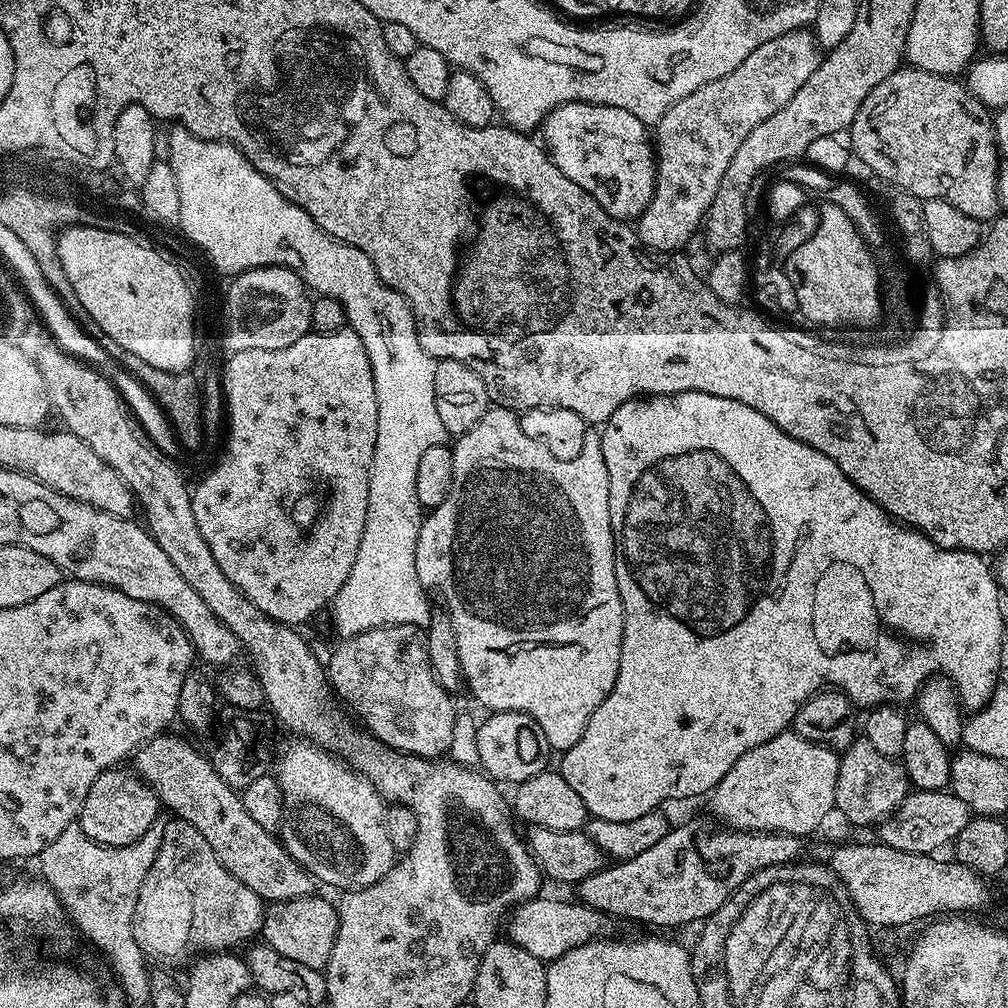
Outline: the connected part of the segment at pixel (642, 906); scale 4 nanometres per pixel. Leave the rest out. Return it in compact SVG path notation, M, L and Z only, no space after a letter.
M715 818L708 820L688 820L685 824L669 827L668 832L650 850L629 856L619 862L609 863L602 870L590 874L580 884L575 885L575 899L603 912L609 918L633 920L636 924L653 924L656 928L680 928L683 924L696 924L714 915L723 904L729 903L732 896L751 876L757 876L764 868L779 864L790 864L801 856L801 837L785 832L738 832L720 823Z

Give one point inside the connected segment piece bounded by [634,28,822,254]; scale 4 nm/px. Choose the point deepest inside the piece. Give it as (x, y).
(694, 141)

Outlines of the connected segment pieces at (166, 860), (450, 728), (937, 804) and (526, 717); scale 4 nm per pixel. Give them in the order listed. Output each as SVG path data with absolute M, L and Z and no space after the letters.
M172 818L164 825L162 846L158 846L154 866L150 866L142 890L138 890L138 906L132 920L134 942L153 961L188 962L194 954L236 950L239 944L247 945L261 935L265 907L265 901L250 886L242 886L218 862L210 842L202 838L193 824Z
M409 624L366 630L340 642L333 650L332 657L326 660L326 671L333 693L349 709L352 707L360 715L359 723L381 744L409 756L440 758L447 753L458 716L455 706L452 705L453 697L440 685L438 678L434 678L434 670L430 666L426 650L427 641L425 629L415 628Z
M912 790L888 817L880 821L878 840L879 843L894 850L936 854L943 844L951 845L955 841L962 826L966 826L969 819L970 813L966 802L962 802L962 798L955 796L951 790L938 792Z
M494 712L485 717L484 721L476 724L478 758L479 767L491 779L501 785L515 786L526 782L526 778L534 778L534 774L543 772L549 767L550 749L546 742L546 734L542 734L538 722L534 722L530 714Z

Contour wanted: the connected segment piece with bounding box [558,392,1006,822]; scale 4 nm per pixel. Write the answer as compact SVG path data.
M679 392L679 393L678 393L678 394L674 394L674 395L673 395L673 396L650 396L650 397L647 397L647 398L637 398L637 399L634 399L634 400L628 400L628 401L627 401L627 402L626 402L626 403L624 403L624 404L623 404L623 405L622 405L622 406L618 406L618 410L614 410L614 414L613 414L613 415L612 415L612 417L610 417L610 418L609 418L609 419L608 419L608 421L607 421L607 422L605 422L605 423L604 423L604 424L603 424L603 426L602 426L602 431L601 431L601 432L600 432L600 433L599 433L599 437L600 437L600 449L601 449L601 450L602 450L602 458L603 458L603 459L604 459L604 461L605 461L605 462L606 462L606 474L607 474L607 475L608 475L608 485L609 485L609 486L610 486L610 526L611 526L611 527L612 527L612 533L613 533L613 534L614 534L614 542L615 542L615 543L616 543L616 577L617 577L617 578L618 578L618 594L619 594L619 595L620 595L620 597L621 597L621 598L622 598L622 610L623 610L623 611L624 611L624 629L623 629L623 630L622 630L622 654L621 654L621 655L620 655L620 661L619 661L619 662L618 662L618 678L617 678L617 679L616 679L616 681L615 681L615 682L614 682L614 690L610 690L610 694L606 694L606 698L605 698L605 699L604 699L604 701L602 701L602 703L600 703L600 705L599 705L599 706L598 706L598 710L594 710L594 714L590 714L590 722L586 722L586 730L585 730L585 731L584 731L584 733L583 733L583 734L582 734L582 738L581 738L581 739L580 739L580 741L579 741L579 742L578 742L578 743L577 743L577 744L576 744L576 745L574 745L574 746L573 746L573 747L572 747L572 748L571 748L571 749L570 749L570 751L568 751L568 752L565 752L565 753L563 753L563 755L561 755L561 756L560 756L560 757L559 757L559 759L560 759L560 765L558 765L558 771L559 771L559 773L560 773L560 776L561 776L561 777L562 777L562 778L566 778L566 782L570 782L570 786L571 786L571 787L572 787L572 789L573 789L573 790L575 790L575 791L576 791L576 793L577 793L577 794L578 794L578 798L582 798L582 802L583 802L583 803L584 803L584 805L585 805L585 806L586 806L586 810L587 810L587 811L588 811L588 815L589 815L589 817L592 817L592 818L595 818L595 819L598 819L598 820L605 820L605 821L606 821L606 822L630 822L630 818L642 818L642 814L650 814L650 813L651 813L651 812L655 812L655 811L657 811L657 809L659 809L659 808L660 808L660 807L661 807L661 806L664 806L664 805L660 805L660 804L664 804L664 803L666 803L666 802L667 802L667 800L688 800L688 799L690 799L690 798L691 798L691 796L704 796L704 797L707 797L707 796L708 796L708 795L709 795L709 793L711 793L711 791L712 791L712 789L713 789L713 788L715 788L715 787L716 787L716 784L717 784L717 783L718 783L718 782L722 782L722 778L726 778L726 774L727 774L727 773L728 773L728 772L729 772L729 770L731 770L731 769L732 769L732 767L733 767L733 766L734 766L734 762L738 762L738 758L742 758L742 754L746 754L746 750L750 750L750 749L751 749L751 748L753 748L753 747L754 747L754 746L762 746L762 745L763 745L763 744L765 744L765 743L766 743L766 742L770 742L770 738L774 738L774 737L775 737L775 736L777 736L777 734L778 734L778 733L779 733L779 732L786 732L786 731L789 731L789 729L791 729L791 726L792 726L792 720L793 720L793 719L794 719L794 717L795 717L795 716L796 716L796 715L797 715L797 714L798 714L798 710L799 710L799 709L800 709L800 707L801 707L801 706L802 706L802 705L803 705L803 704L805 704L805 703L806 703L806 702L807 702L807 701L808 701L808 700L809 700L809 699L810 699L810 697L811 697L811 696L812 696L812 695L813 695L813 694L814 694L814 693L815 693L815 692L818 692L818 691L821 691L821 690L824 690L824 689L827 689L827 688L828 688L828 687L829 687L829 686L831 686L831 687L832 687L832 688L833 688L833 689L836 689L836 690L839 690L839 691L841 691L841 692L844 692L844 693L845 693L845 694L846 694L846 695L848 695L848 698L849 698L849 700L851 700L851 701L852 701L852 703L853 703L853 705L856 705L856 706L859 706L859 707L860 707L860 704L861 704L861 706L862 706L862 707L864 707L864 710L871 710L871 709L873 709L873 708L875 708L875 707L877 707L877 706L879 706L879 705L882 705L882 704L890 704L890 705L893 705L893 706L904 706L904 703L906 703L906 702L907 702L907 700L908 700L908 699L909 699L909 700L908 700L908 703L909 703L909 701L911 701L911 700L912 700L912 699L913 699L913 697L915 697L915 696L916 696L916 695L917 695L917 692L918 692L918 691L920 691L920 688L921 688L921 687L923 687L923 685L924 685L924 683L925 683L925 681L926 681L926 680L928 680L928 679L929 679L929 678L931 678L931 677L939 677L939 676L941 676L941 677L944 677L944 679L945 679L945 680L948 680L948 681L949 681L949 683L951 683L951 684L952 684L952 686L953 686L953 688L954 688L954 689L955 689L955 691L956 691L956 695L957 695L957 697L958 697L958 699L959 699L959 703L960 703L960 704L961 704L961 705L963 705L963 707L964 707L964 708L965 708L965 709L968 709L968 710L979 710L979 709L982 709L982 708L985 708L985 707L986 707L986 706L987 706L987 705L988 705L988 700L989 700L989 699L990 699L990 697L992 697L992 696L993 696L993 695L994 695L994 693L996 693L996 689L997 689L997 687L998 687L998 681L999 681L999 680L1000 680L1000 655L1001 655L1001 654L1002 654L1002 630L1003 630L1003 629L1004 629L1004 627L1006 627L1006 620L1004 620L1004 612L1003 612L1003 610L1002 610L1002 609L1000 609L1000 599L1002 599L1002 593L1001 593L1001 591L1000 591L1000 586L999 586L999 584L997 584L997 583L996 583L996 573L995 573L995 571L994 571L994 568L993 568L993 565L992 565L992 564L991 564L991 563L989 563L989 565L988 565L988 564L987 564L987 562L986 562L986 561L984 561L984 560L987 560L987 559L985 559L985 557L984 557L984 556L983 556L983 555L981 555L981 553L978 553L978 552L964 552L964 551L962 551L962 549L960 549L960 548L943 548L943 547L942 547L942 546L938 546L938 545L937 545L937 544L935 544L935 542L934 542L934 541L932 541L932 540L931 540L931 538L929 538L929 536L923 536L923 534L922 534L922 533L920 533L920 532L917 532L917 531L916 531L916 529L915 529L915 528L910 528L910 527L907 527L907 526L905 526L905 525L903 525L903 524L901 524L901 523L900 523L900 521L899 521L899 520L893 520L893 519L892 519L892 517L891 517L891 516L889 516L889 515L888 515L888 513L887 513L887 512L885 512L885 511L884 511L884 509L883 509L883 508L881 508L881 507L880 507L880 504L879 504L879 503L878 503L878 502L874 502L874 501L873 501L873 500L872 500L872 499L870 499L870 498L869 498L869 496L868 496L868 495L866 495L866 494L865 494L865 493L864 493L864 491L862 491L862 490L861 490L861 489L860 489L860 487L859 487L859 486L857 486L857 485L856 485L856 484L855 484L855 482L854 482L854 481L852 481L852 480L851 480L851 479L850 479L850 478L846 478L846 474L842 474L842 470L838 470L838 466L837 466L837 465L836 465L836 464L835 464L835 463L834 463L834 462L830 462L830 458L826 458L826 454L822 454L822 453L821 453L821 452L819 452L819 451L818 451L818 450L814 450L814 446L810 446L810 445L809 445L809 444L807 444L807 443L806 443L806 442L802 442L802 441L801 441L801 440L799 440L799 439L798 439L798 438L790 438L790 434L786 434L786 433L785 433L785 432L783 432L783 431L782 431L782 430L781 430L781 429L780 429L780 428L779 428L779 427L778 427L778 426L774 426L774 422L770 422L770 418L766 418L766 414L762 414L762 413L761 413L761 412L759 412L759 411L758 411L758 410L754 410L754 409L753 409L753 408L751 408L751 407L750 407L750 406L746 406L746 405L745 405L745 404L743 404L743 403L742 403L742 402L734 402L734 401L733 401L733 400L731 400L731 399L730 399L730 398L718 398L718 397L717 397L717 396L715 396L715 395L714 395L714 394L702 394L702 393L701 393L701 392Z

